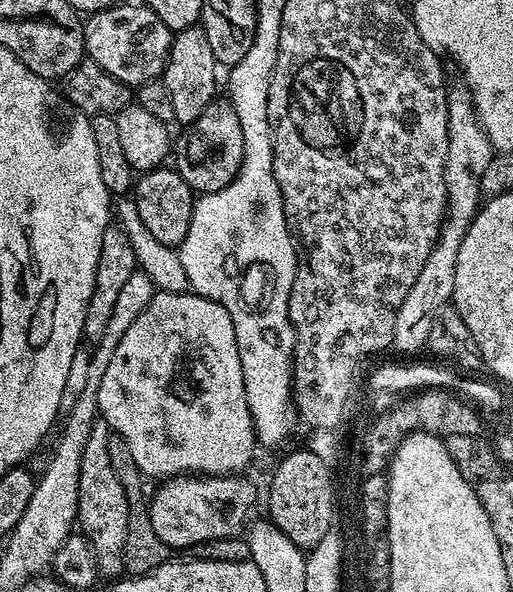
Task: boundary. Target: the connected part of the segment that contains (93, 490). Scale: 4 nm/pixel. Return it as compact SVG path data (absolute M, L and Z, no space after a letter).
M96 420L90 428L89 438L85 440L83 450L80 453L80 487L78 488L78 512L76 517L78 519L79 529L82 531L88 543L92 546L92 551L96 553L96 568L101 575L116 574L112 576L120 576L125 573L124 568L124 545L126 544L126 528L128 527L128 501L126 500L126 492L122 488L122 484L118 480L118 472L114 472L114 464L110 464L110 436L113 431L109 430L107 422L103 420Z

